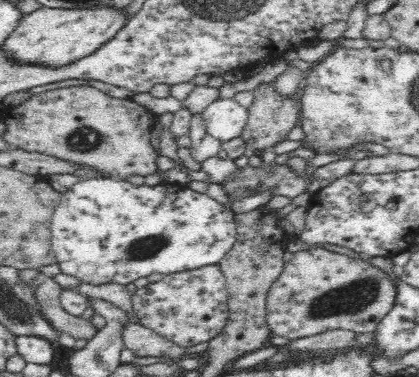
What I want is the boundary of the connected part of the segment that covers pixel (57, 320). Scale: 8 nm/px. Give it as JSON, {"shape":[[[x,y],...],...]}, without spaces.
{"shape":[[[38,276],[40,285],[34,292],[35,303],[41,316],[47,320],[49,325],[60,333],[65,333],[73,338],[91,339],[95,336],[95,328],[89,321],[82,317],[73,316],[60,303],[61,286],[55,282],[53,277]]]}

